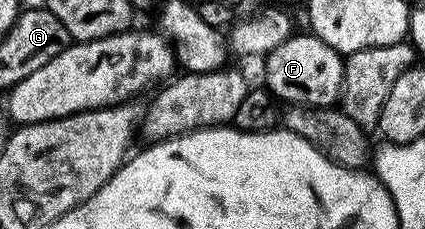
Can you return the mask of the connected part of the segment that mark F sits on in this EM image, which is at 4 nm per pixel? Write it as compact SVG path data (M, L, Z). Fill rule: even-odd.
M304 32L298 37L286 36L267 54L264 84L274 98L282 97L294 106L332 106L340 96L341 79L345 74L342 54L314 37L312 32Z

